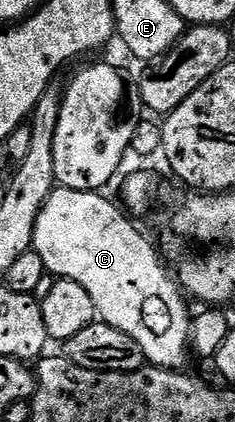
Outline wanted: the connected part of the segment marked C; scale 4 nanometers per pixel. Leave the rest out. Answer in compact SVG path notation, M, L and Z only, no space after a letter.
M61 186L55 187L47 201L44 202L38 221L35 224L33 251L38 252L40 258L44 258L44 266L51 277L80 282L80 286L84 286L84 290L88 290L88 298L92 298L94 311L100 317L101 323L110 324L116 330L124 330L124 334L128 334L128 338L132 338L132 342L136 342L140 346L140 350L146 355L147 361L153 367L175 370L185 369L187 367L185 365L186 352L188 356L188 349L190 348L190 321L192 319L192 312L186 309L187 297L176 283L175 277L171 273L170 276L166 273L166 268L162 265L157 250L150 245L149 238L134 225L137 223L117 203L114 205L112 201L105 200L104 197L105 195L102 192L81 192L80 190L72 190Z

